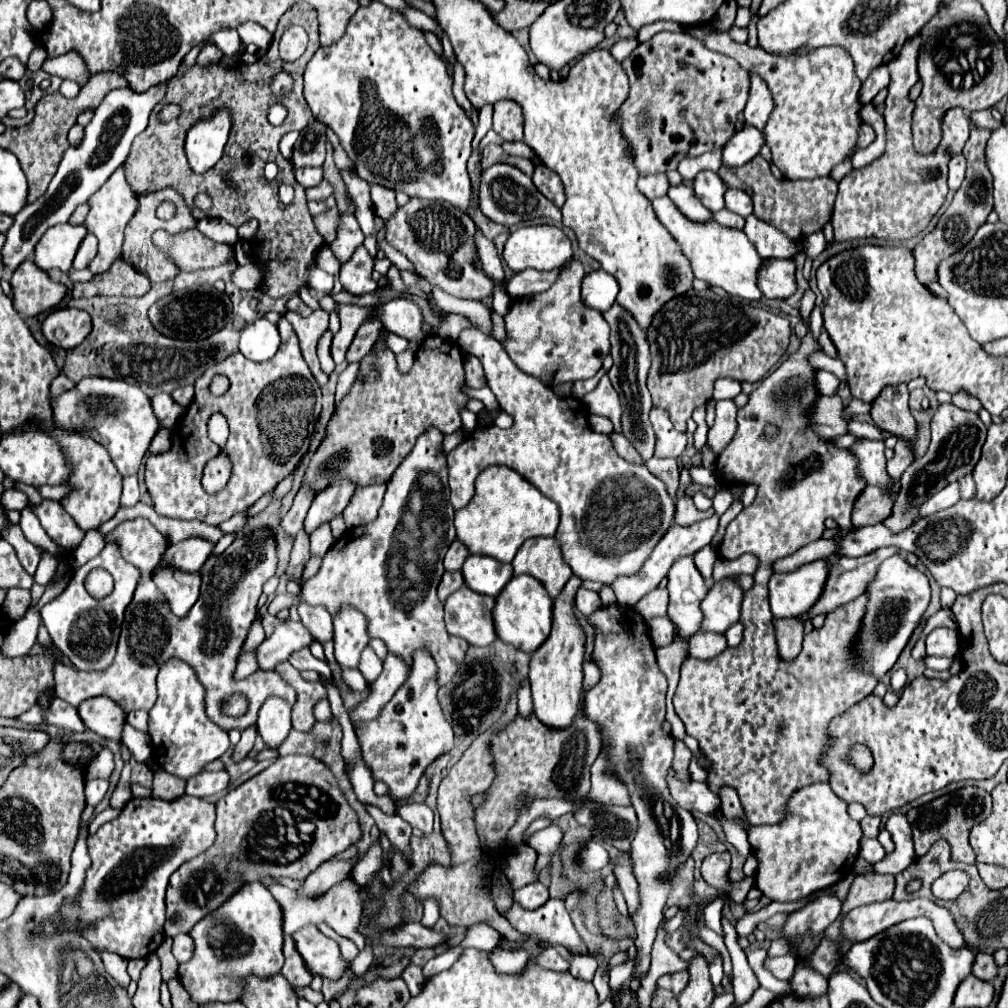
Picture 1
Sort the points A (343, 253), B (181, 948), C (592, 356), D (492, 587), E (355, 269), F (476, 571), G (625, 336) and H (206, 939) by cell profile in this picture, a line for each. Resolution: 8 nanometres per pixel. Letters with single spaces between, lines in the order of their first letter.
A
B
C
D F
E
G
H

